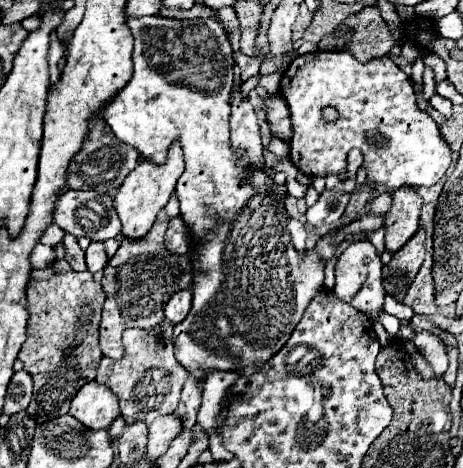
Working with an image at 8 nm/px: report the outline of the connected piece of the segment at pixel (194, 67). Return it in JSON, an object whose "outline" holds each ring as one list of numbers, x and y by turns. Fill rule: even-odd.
{"outline":[[140,16,140,18,128,18,128,26,134,36,134,76,132,80,118,92,118,96,102,110,108,126,116,134,120,142,126,142,134,146,142,158,152,160,154,164,162,164,166,160,168,148,172,146,174,140,180,142,182,152,184,152,184,162,186,162,186,172,182,174,178,182,176,196,180,200,180,218,184,220,190,240,192,240,192,268,194,268,194,278,192,278,192,308,188,316,174,326,174,348,176,348,176,360,200,382,208,378,212,370,222,370,222,372,240,372,240,376,250,376,256,374,274,354,280,352,280,348,288,342,290,334,298,326,308,302,324,284,324,260,318,254,310,254,308,258,300,260,298,252,292,246,290,234,288,234,288,222,286,222,286,210,284,210,284,200,288,198,288,188,286,184,276,184,268,172,262,168,252,168,252,178,250,184,242,184,242,174,248,164,242,162,242,152,236,152,230,144,230,92,232,92,232,78,234,78,234,58,232,58,232,48,228,38,224,36,222,26,214,18,194,18,194,20,170,20,170,18,160,18,160,16]]}

